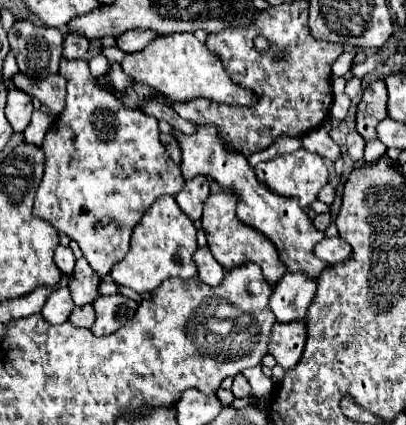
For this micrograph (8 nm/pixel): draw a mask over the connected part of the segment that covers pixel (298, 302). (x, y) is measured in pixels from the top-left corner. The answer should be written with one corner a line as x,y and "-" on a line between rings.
285,273
271,295
271,311
279,323
303,321
317,291
317,283
303,273

